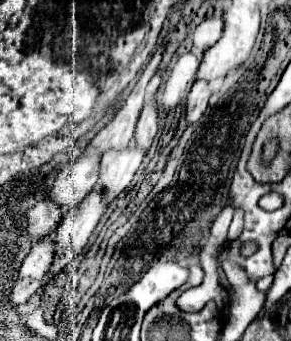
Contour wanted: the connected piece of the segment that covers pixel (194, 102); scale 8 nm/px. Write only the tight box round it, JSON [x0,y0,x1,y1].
[185,81,209,123]

